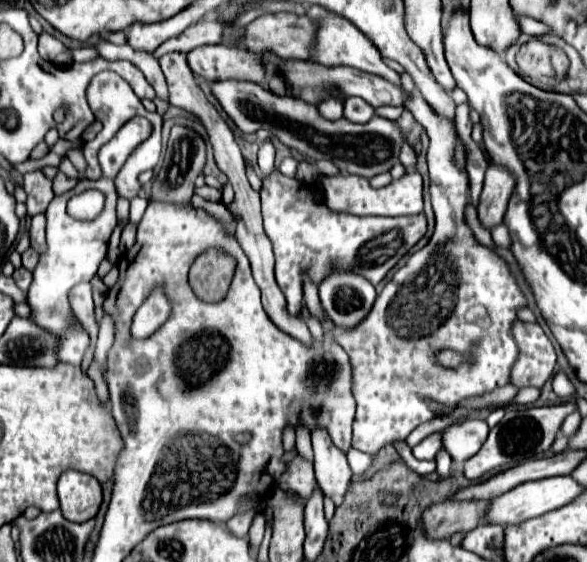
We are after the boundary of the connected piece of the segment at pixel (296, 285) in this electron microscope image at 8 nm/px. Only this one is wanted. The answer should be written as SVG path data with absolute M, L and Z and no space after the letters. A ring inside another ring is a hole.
M277 171L263 179L259 195L263 229L273 243L275 253L275 279L287 297L287 309L291 315L299 315L303 305L301 271L307 269L311 279L321 283L331 271L331 265L339 263L377 285L427 233L425 213L405 217L357 217L349 213L331 213L323 205L323 197L315 187L305 187L297 179L285 177ZM391 229L395 229L395 243L369 243Z

